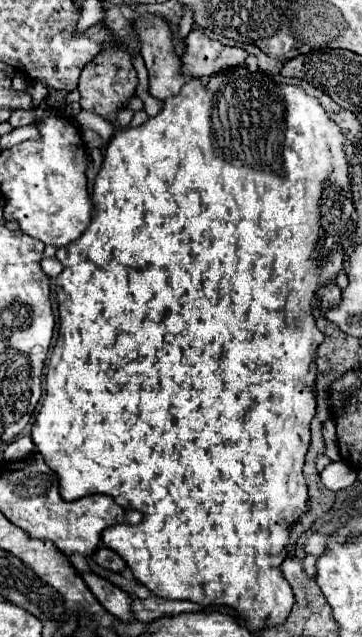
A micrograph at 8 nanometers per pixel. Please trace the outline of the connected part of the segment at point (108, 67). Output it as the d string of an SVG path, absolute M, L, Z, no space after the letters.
M117 41L107 43L99 55L85 65L79 77L79 93L81 93L81 107L87 111L93 111L101 115L107 121L113 121L115 111L121 109L121 105L133 97L133 91L137 87L137 71L131 65L131 57L125 47L121 47Z

